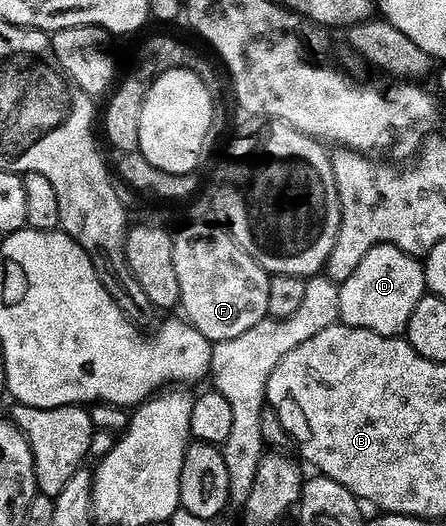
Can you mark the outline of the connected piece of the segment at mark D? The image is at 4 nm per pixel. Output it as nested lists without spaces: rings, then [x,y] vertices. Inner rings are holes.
[[[384,242],[378,246],[372,246],[363,256],[363,260],[359,260],[359,268],[355,268],[355,272],[351,272],[351,276],[347,276],[347,280],[340,283],[337,291],[339,318],[346,326],[358,326],[376,334],[397,336],[404,331],[406,324],[409,323],[411,312],[415,312],[415,304],[419,304],[419,300],[426,292],[424,265],[414,255]]]

